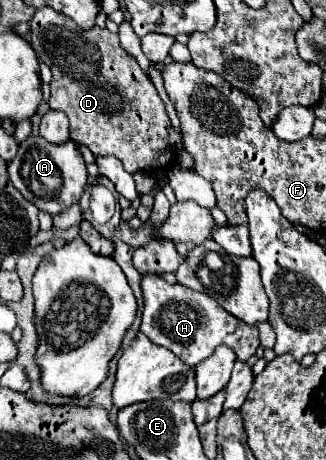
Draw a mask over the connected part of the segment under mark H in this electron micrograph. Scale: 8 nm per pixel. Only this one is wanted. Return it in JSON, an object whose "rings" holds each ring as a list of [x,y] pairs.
{"rings":[[[147,274],[141,280],[143,290],[143,322],[141,332],[155,344],[169,348],[185,364],[197,366],[201,360],[209,358],[219,344],[233,348],[241,362],[247,362],[259,348],[257,328],[243,324],[229,312],[223,310],[219,302],[203,292],[195,292],[183,284],[167,284],[157,274]]]}

